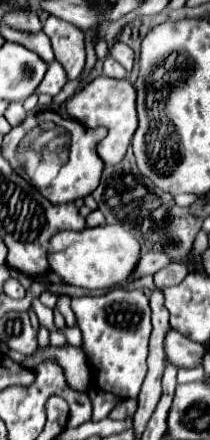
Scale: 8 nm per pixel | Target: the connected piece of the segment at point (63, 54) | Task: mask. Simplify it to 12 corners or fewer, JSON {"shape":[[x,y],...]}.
{"shape":[[58,17],[44,33],[68,81],[84,69],[84,33]]}

